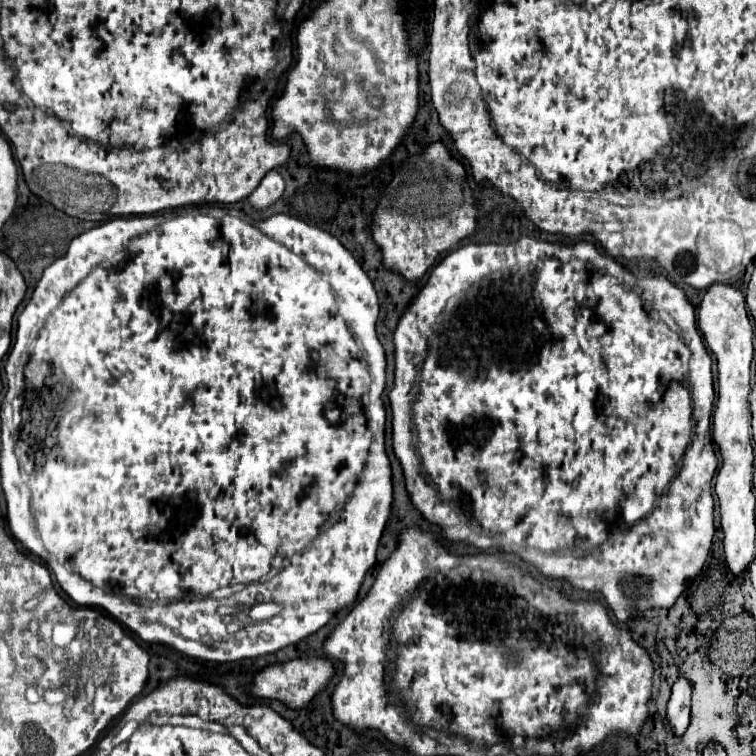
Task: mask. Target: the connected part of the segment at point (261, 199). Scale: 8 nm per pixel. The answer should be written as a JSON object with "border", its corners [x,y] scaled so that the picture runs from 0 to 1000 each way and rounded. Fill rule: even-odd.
{"border":[[[349,234],[347,242],[344,242],[344,247],[328,261],[328,269],[333,271],[333,276],[347,279],[347,276],[362,271],[373,261],[373,255],[376,255],[376,237],[373,234]],[[354,239],[357,239],[354,247],[360,247],[360,239],[365,242],[365,253],[347,253],[349,242],[354,242]]]}

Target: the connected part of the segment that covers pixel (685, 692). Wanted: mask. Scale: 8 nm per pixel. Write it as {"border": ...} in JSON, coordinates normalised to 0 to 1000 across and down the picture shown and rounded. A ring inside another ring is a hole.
{"border":[[[899,893],[889,906],[889,922],[884,930],[884,959],[892,972],[902,972],[913,956],[913,901]]]}

